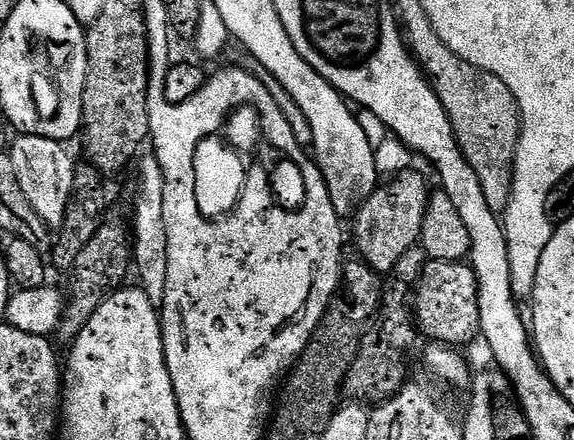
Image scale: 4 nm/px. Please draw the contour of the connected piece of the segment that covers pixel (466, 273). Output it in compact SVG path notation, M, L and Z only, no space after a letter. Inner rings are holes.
M427 261L421 274L417 275L412 290L412 309L417 329L421 333L423 330L431 343L445 344L451 348L468 345L480 334L480 300L474 269L465 261Z

